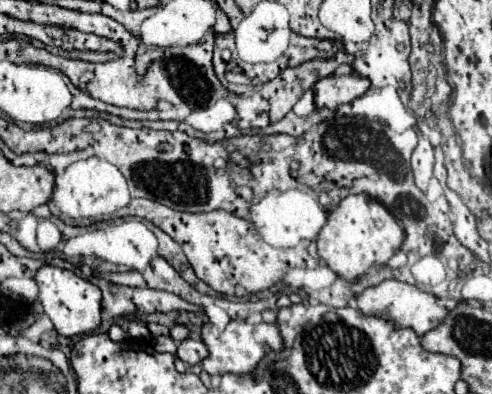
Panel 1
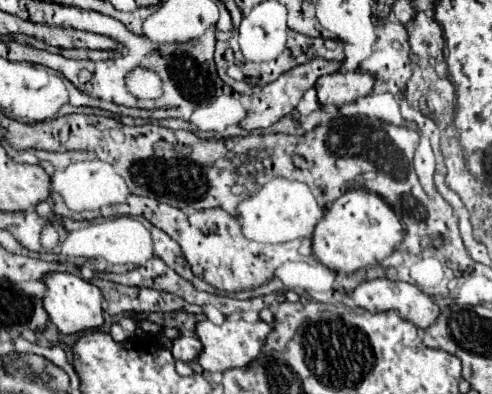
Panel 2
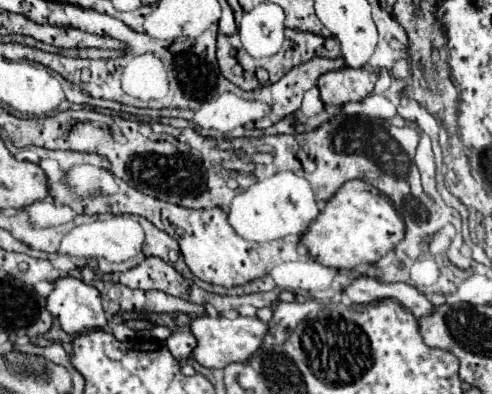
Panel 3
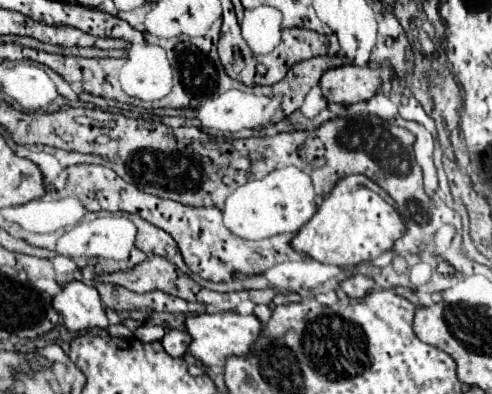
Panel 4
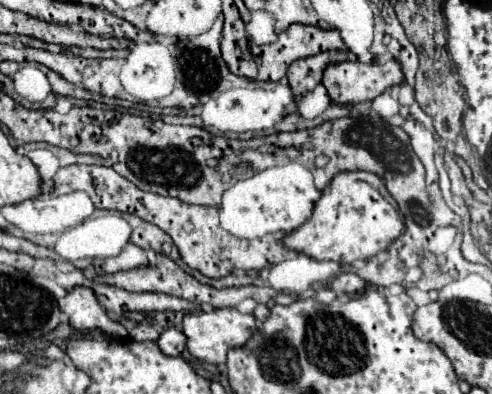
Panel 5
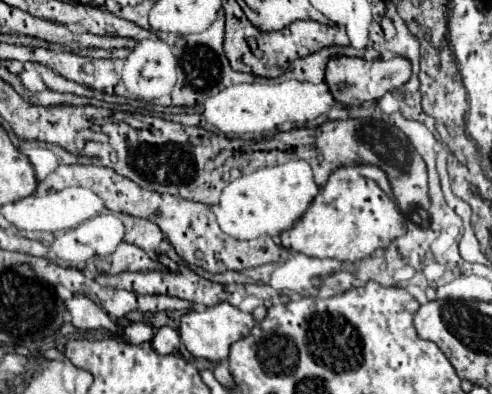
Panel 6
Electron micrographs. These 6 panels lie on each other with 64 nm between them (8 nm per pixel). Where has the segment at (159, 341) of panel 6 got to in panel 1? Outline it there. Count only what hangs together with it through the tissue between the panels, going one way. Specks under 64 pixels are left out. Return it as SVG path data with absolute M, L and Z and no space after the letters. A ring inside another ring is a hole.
M186 338L178 344L178 350L176 350L176 356L186 362L186 364L200 364L200 360L204 360L204 356L208 354L206 346L202 340L192 340L192 338Z

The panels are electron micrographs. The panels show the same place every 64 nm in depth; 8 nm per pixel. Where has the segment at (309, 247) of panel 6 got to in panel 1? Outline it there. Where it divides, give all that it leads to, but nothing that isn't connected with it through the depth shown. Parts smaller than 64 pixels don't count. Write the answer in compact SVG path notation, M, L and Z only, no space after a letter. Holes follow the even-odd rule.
M352 194L340 200L340 204L328 214L328 222L322 226L316 238L318 256L342 278L356 280L370 266L384 266L394 256L404 240L404 230L396 218L376 198L366 194Z

